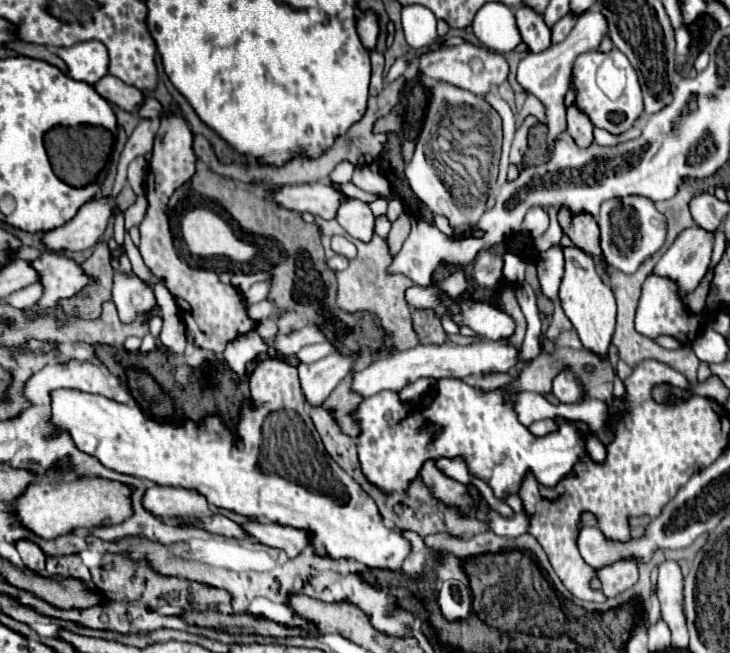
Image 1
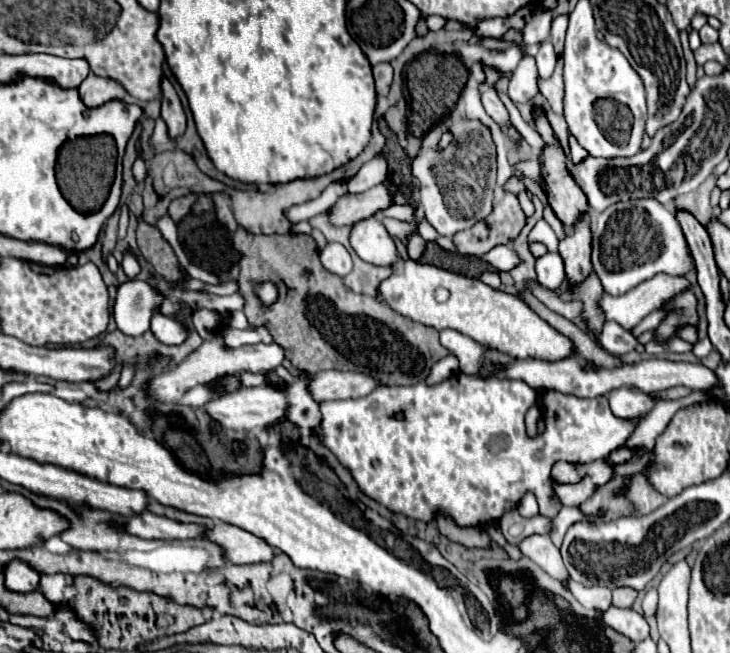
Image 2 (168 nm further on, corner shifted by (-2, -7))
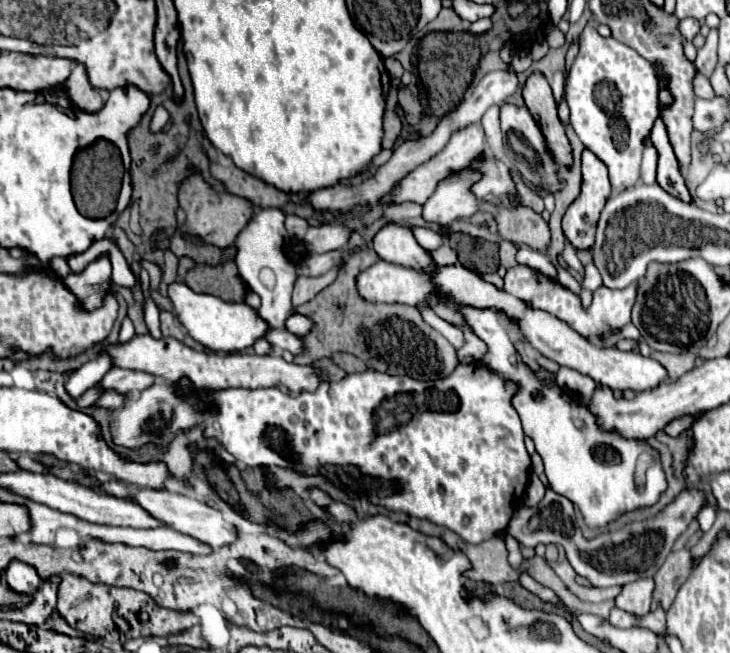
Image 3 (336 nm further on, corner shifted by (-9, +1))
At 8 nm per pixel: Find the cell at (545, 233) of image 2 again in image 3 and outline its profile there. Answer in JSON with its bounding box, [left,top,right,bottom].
[561,241,584,277]

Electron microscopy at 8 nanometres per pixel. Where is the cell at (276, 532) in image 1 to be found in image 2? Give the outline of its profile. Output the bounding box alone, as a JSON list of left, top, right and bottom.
[205,521,275,563]

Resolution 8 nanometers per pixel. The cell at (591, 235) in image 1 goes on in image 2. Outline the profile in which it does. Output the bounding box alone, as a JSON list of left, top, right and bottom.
[533,107,587,225]

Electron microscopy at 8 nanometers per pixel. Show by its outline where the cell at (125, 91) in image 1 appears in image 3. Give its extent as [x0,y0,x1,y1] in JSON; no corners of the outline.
[58,63,102,113]

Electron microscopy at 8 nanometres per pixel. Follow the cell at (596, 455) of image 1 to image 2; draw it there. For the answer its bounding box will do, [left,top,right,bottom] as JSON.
[609,447,633,465]

